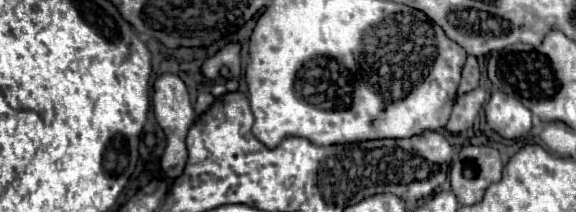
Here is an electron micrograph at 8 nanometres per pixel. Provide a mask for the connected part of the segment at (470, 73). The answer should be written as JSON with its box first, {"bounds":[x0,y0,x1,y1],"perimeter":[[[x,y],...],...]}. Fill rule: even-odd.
{"bounds":[459,56,479,94],"perimeter":[[[469,56],[465,66],[463,66],[463,76],[461,76],[461,84],[459,84],[459,94],[465,94],[473,88],[479,86],[479,64],[475,56]]]}

